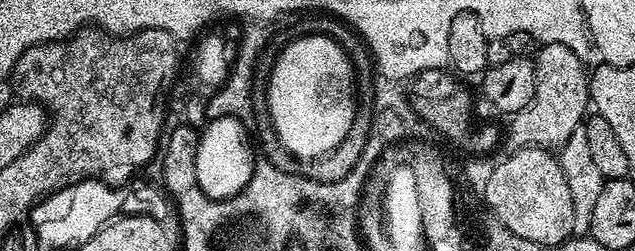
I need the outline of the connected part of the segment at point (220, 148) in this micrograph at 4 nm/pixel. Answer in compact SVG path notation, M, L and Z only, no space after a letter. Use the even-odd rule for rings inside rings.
M221 116L208 120L205 129L200 130L194 171L198 185L207 197L227 201L242 192L257 162L255 147L246 122L240 117Z

